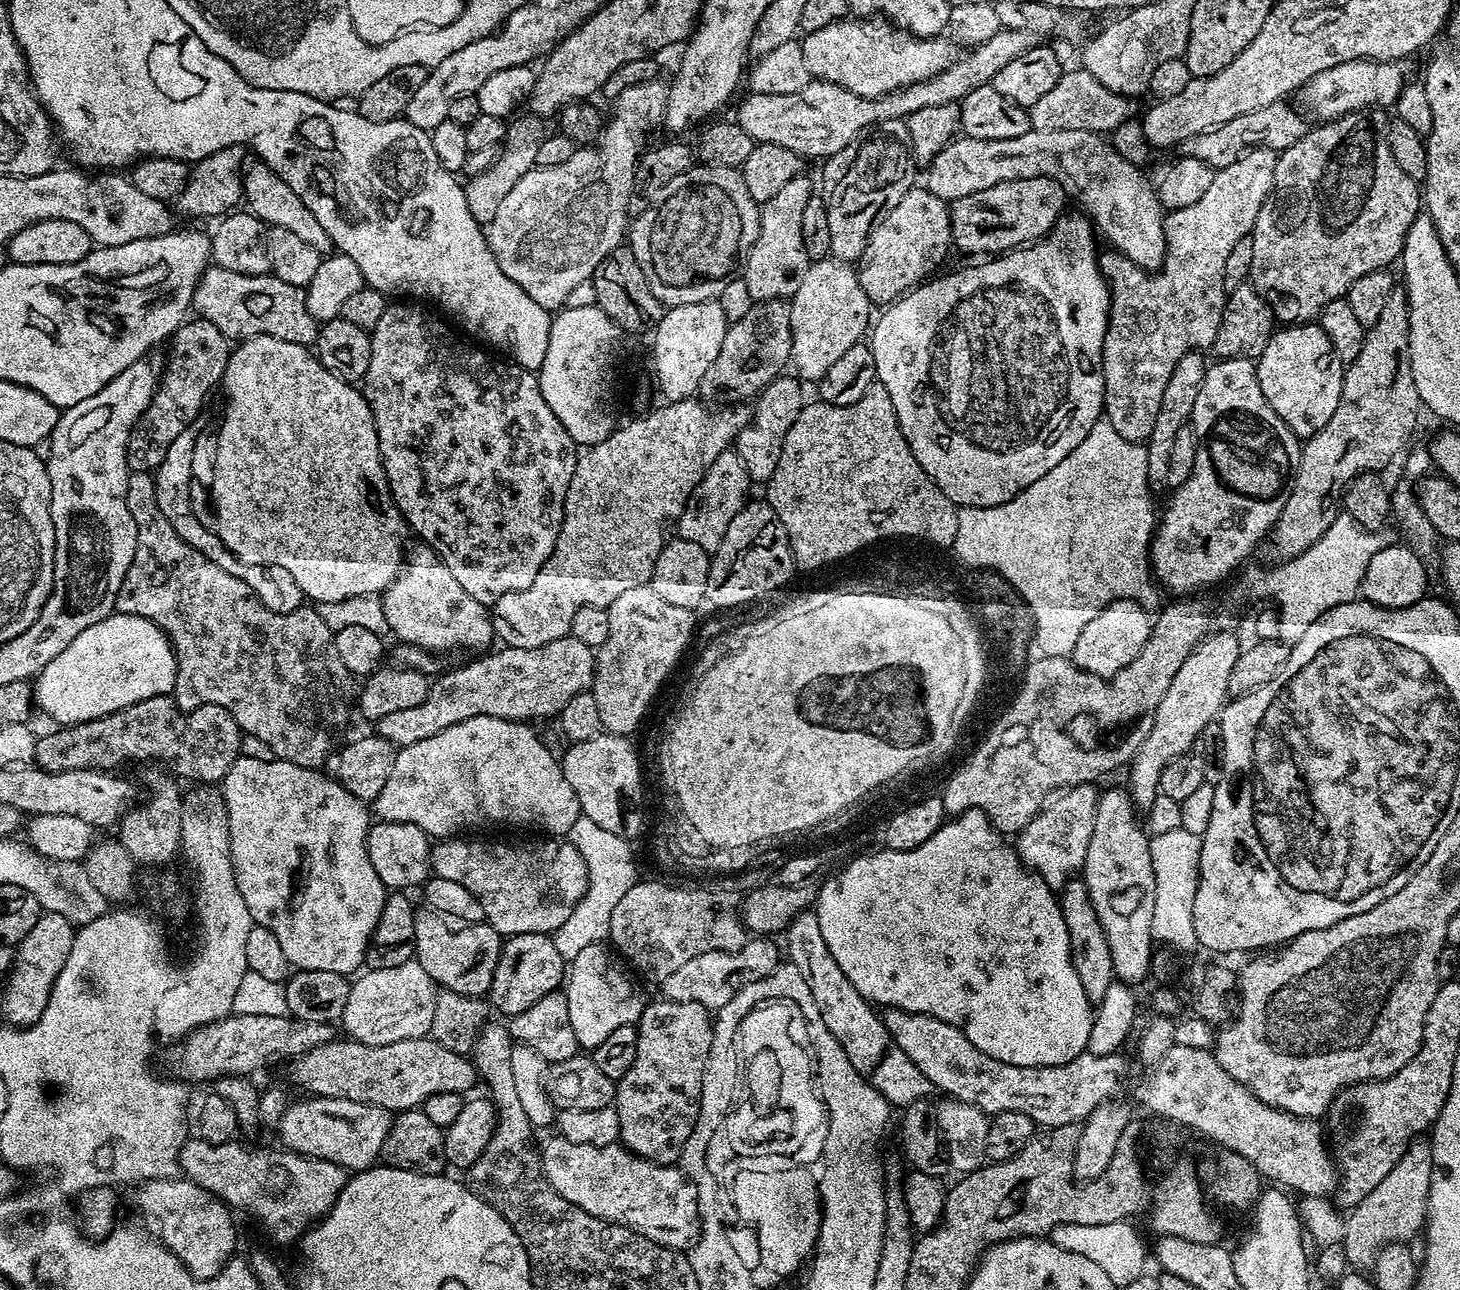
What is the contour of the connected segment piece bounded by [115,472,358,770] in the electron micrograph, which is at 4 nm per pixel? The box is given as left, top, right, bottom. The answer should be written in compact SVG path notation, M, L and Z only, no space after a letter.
M150 472L128 473L126 506L130 506L130 518L134 518L134 526L138 530L138 542L134 550L134 562L130 562L130 570L126 570L126 578L116 595L115 611L122 614L145 616L150 622L157 624L172 641L172 649L176 651L176 686L170 695L180 708L181 713L207 704L222 706L222 710L230 710L234 722L238 722L241 733L266 742L266 746L270 746L275 759L285 760L294 766L302 766L303 768L323 769L325 767L323 764L327 760L329 763L330 757L337 747L336 735L347 726L348 715L352 710L354 712L354 697L358 692L357 681L352 672L346 670L346 665L342 663L342 658L338 655L338 646L334 646L332 628L326 626L326 622L322 622L319 611L312 606L302 606L290 614L274 614L274 610L266 610L266 606L262 606L260 599L252 593L250 586L246 586L246 582L242 582L242 578L234 578L234 574L222 570L222 566L216 565L215 562L210 562L210 558L206 558L206 554L198 554L198 550L194 550L194 546L182 542L182 538L178 538L174 526L170 526L170 522L166 522L166 514L162 514L162 510L158 510L158 498L154 498L155 481L155 475Z

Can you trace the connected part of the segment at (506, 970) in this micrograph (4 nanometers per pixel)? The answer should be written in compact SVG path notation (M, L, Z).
M549 933L514 934L501 943L498 966L494 966L494 982L490 982L487 999L495 1011L497 1008L504 1015L501 1017L511 1018L522 1014L522 1010L530 1010L530 1006L534 1006L534 1002L538 1002L538 998L546 998L546 994L557 991L565 980L566 962L562 958L562 954L558 954L555 939Z

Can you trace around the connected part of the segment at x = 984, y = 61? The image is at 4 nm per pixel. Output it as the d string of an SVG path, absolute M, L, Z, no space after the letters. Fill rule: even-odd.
M1002 28L994 38L973 47L965 53L966 56L961 55L934 78L926 78L917 84L899 88L897 92L879 96L877 100L862 98L829 80L814 78L805 88L798 90L798 94L748 94L741 102L734 120L754 141L786 146L801 158L827 158L838 154L838 150L845 148L859 132L872 124L907 118L914 114L914 110L922 110L922 106L942 106L964 100L970 90L978 90L978 86L991 84L994 74L998 74L1002 66L1008 65L1013 58L1026 54L1026 50L1037 47L1037 44L1038 37L1032 32Z

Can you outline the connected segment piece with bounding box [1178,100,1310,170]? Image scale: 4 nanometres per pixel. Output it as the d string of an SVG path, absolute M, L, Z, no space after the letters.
M1279 100L1270 106L1262 106L1262 110L1254 110L1254 114L1241 114L1240 117L1214 130L1182 142L1178 146L1179 151L1185 157L1193 156L1206 162L1213 170L1230 166L1230 162L1238 162L1238 158L1252 148L1269 148L1277 154L1284 152L1290 146L1294 146L1294 142L1298 142L1310 129L1305 113L1299 107L1291 108L1290 105L1291 103Z

